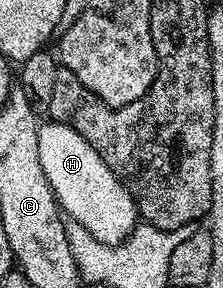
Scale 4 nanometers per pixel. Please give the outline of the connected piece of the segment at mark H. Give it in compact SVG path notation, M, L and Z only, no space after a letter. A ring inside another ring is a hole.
M58 123L40 124L37 155L41 159L41 171L45 171L45 179L49 179L49 187L55 193L55 200L68 218L73 217L78 226L86 228L101 244L116 245L128 239L137 224L135 199L123 182L113 175L113 171L109 171L101 155L97 155L94 147L76 129Z

